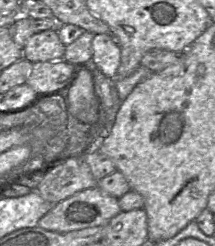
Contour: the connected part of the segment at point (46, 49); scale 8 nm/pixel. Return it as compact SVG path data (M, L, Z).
M56 30L35 32L23 47L23 58L31 63L60 60L64 57L65 45Z

